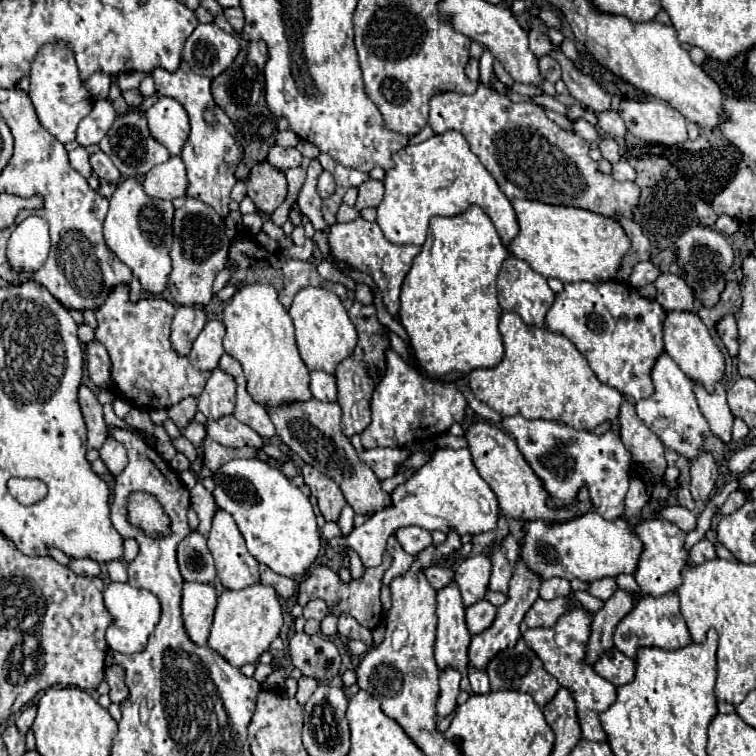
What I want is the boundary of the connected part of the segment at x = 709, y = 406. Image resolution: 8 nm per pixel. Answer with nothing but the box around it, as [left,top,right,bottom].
[692,381,734,443]

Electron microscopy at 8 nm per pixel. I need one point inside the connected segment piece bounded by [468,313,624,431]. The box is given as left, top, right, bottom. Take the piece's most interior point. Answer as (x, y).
(543, 376)

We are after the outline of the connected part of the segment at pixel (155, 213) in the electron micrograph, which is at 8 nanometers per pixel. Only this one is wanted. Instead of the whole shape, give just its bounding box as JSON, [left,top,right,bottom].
[104,177,172,295]

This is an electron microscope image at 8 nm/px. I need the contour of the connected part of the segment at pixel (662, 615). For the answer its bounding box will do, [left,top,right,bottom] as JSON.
[614,593,692,659]

